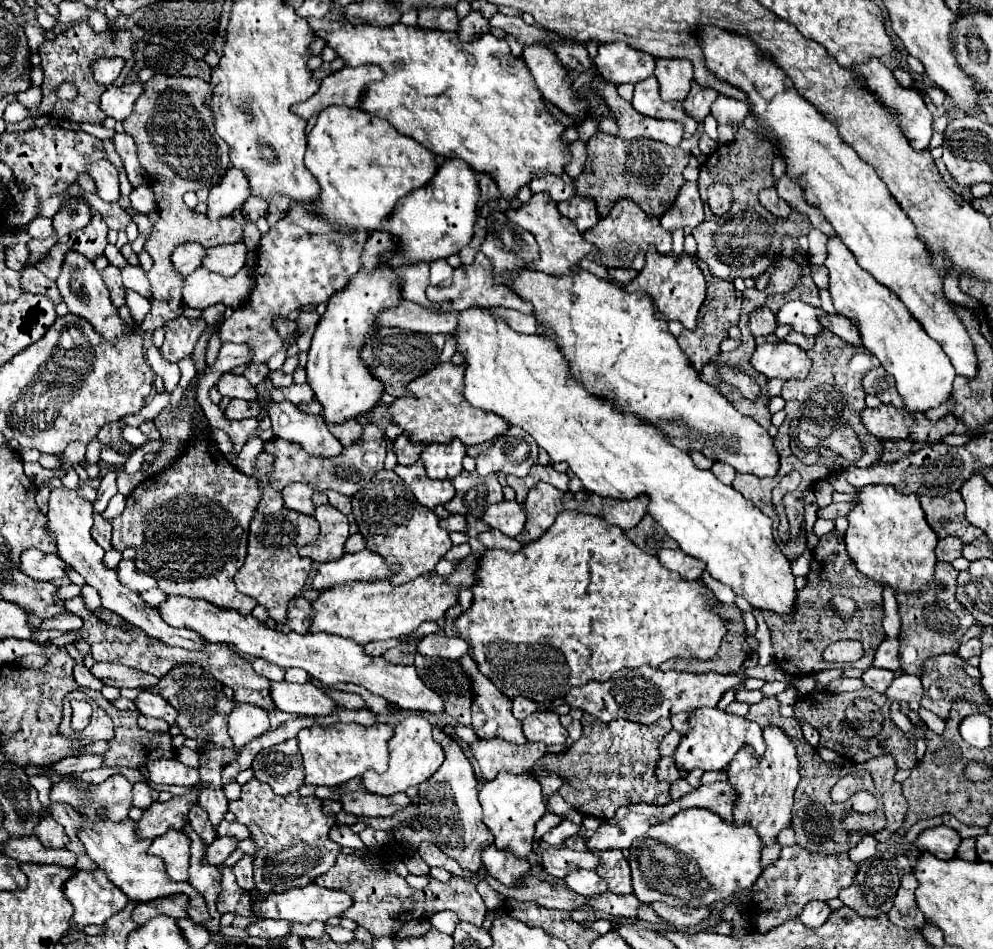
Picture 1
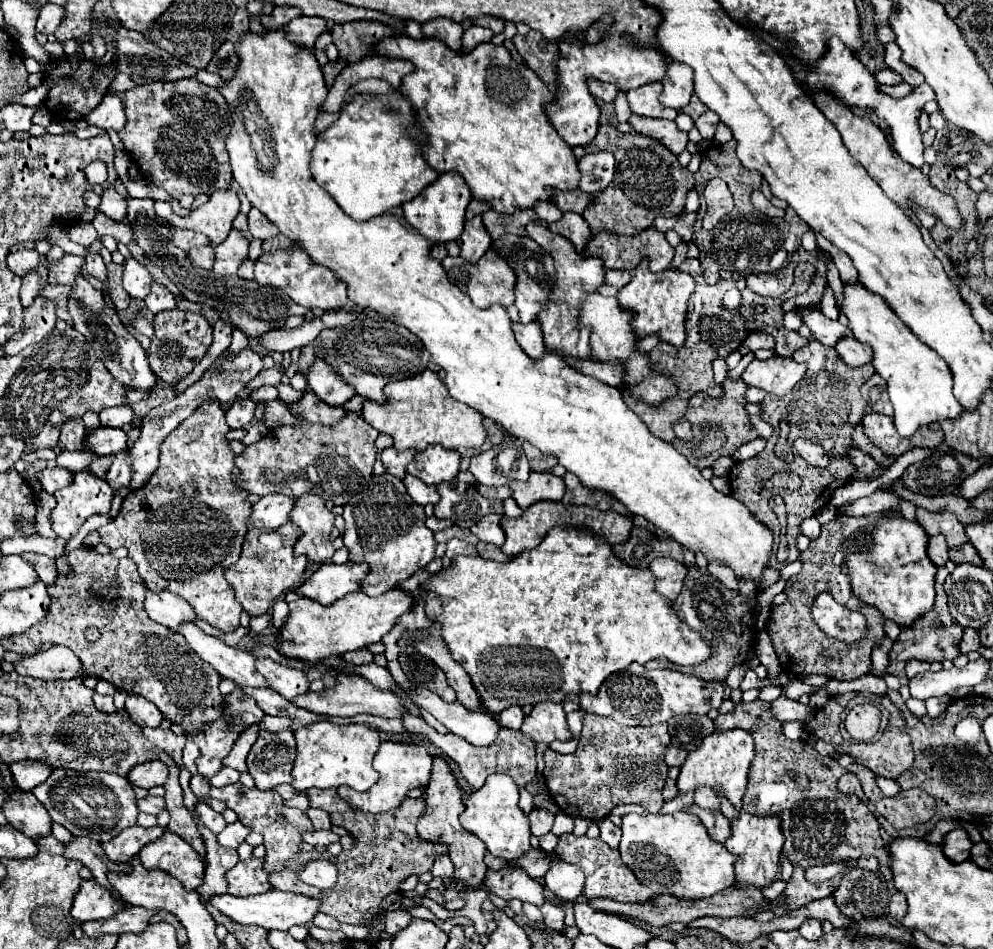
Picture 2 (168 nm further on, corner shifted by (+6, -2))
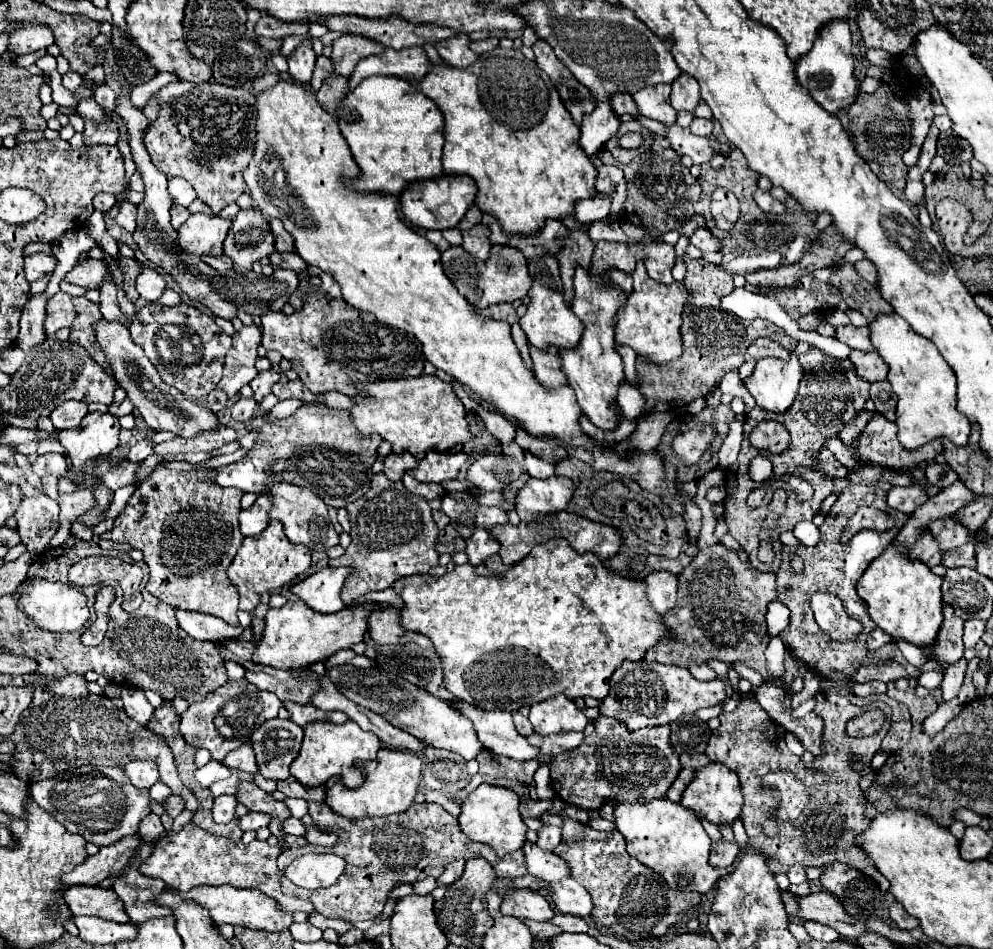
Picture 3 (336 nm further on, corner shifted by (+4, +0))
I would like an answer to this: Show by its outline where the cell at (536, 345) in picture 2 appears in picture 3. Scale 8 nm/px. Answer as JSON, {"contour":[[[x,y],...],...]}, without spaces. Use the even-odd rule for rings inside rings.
{"contour":[[[529,343],[529,353],[531,353],[535,377],[537,377],[545,387],[551,389],[551,387],[559,387],[559,385],[567,383],[563,371],[559,369],[557,349],[535,349],[535,347]]]}

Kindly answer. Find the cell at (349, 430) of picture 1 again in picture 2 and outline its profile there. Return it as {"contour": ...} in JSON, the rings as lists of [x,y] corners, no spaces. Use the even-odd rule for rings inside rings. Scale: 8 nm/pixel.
{"contour":[[[311,389],[303,391],[303,397],[295,403],[287,403],[287,407],[295,415],[303,415],[311,423],[323,423],[323,425],[337,423],[337,419],[341,419],[345,415],[343,407],[337,407],[337,405],[333,407],[333,405],[323,403]]]}

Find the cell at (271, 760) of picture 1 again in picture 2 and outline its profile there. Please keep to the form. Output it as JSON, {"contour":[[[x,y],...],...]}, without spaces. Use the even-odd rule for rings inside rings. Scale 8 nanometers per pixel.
{"contour":[[[259,729],[259,737],[249,751],[247,771],[255,779],[257,789],[273,789],[281,783],[293,783],[291,767],[295,761],[295,737],[285,729],[279,733]]]}

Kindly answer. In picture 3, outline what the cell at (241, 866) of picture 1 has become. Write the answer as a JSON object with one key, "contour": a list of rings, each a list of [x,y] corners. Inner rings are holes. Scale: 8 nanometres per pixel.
{"contour":[[[187,823],[179,833],[161,839],[151,857],[141,863],[139,871],[147,877],[161,879],[167,887],[177,891],[187,891],[199,885],[231,885],[231,887],[251,887],[259,889],[261,893],[277,899],[285,911],[305,911],[315,913],[311,901],[301,901],[297,897],[287,897],[279,889],[279,867],[277,857],[281,849],[269,847],[263,841],[253,839],[249,845],[233,843],[225,837],[215,837],[193,823]]]}

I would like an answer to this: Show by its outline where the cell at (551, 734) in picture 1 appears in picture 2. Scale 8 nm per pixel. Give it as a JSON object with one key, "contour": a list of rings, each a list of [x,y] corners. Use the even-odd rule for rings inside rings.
{"contour":[[[537,703],[525,717],[521,731],[547,745],[551,741],[571,741],[573,737],[565,719],[565,711],[559,703]]]}

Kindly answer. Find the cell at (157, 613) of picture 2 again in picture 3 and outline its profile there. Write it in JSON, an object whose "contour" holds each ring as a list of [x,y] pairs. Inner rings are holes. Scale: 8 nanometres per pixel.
{"contour":[[[175,609],[175,617],[179,627],[195,637],[195,639],[207,639],[207,641],[225,641],[239,637],[243,633],[243,627],[231,627],[225,621],[211,617],[211,615],[201,615],[201,613],[191,613],[185,609]]]}

